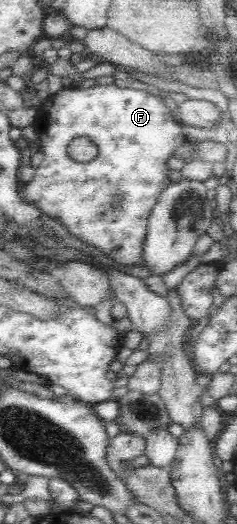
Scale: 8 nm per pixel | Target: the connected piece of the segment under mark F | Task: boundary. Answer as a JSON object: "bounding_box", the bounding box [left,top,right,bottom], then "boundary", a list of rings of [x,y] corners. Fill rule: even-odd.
{"bounding_box":[22,84,187,265],"boundary":[[[117,84],[99,85],[88,88],[76,88],[76,87],[64,87],[57,94],[48,97],[41,109],[37,112],[33,127],[36,129],[37,137],[39,139],[39,147],[42,153],[44,153],[44,159],[41,161],[38,167],[36,167],[36,173],[32,181],[28,182],[26,187],[22,191],[23,199],[36,206],[41,213],[58,221],[62,227],[66,227],[66,231],[70,235],[74,235],[76,239],[80,239],[92,247],[98,249],[100,255],[111,259],[118,265],[142,265],[143,263],[143,247],[147,236],[148,219],[152,207],[160,197],[160,193],[164,191],[164,187],[168,185],[168,166],[166,166],[166,159],[172,157],[172,153],[175,149],[178,149],[182,144],[187,141],[187,137],[182,132],[182,124],[175,118],[174,111],[166,107],[160,98],[163,96],[156,96],[148,93],[146,90],[134,89],[130,87],[120,87]],[[77,137],[88,137],[92,140],[92,143],[96,145],[97,154],[92,161],[88,163],[78,163],[74,161],[69,155],[66,149],[72,139]]]}

